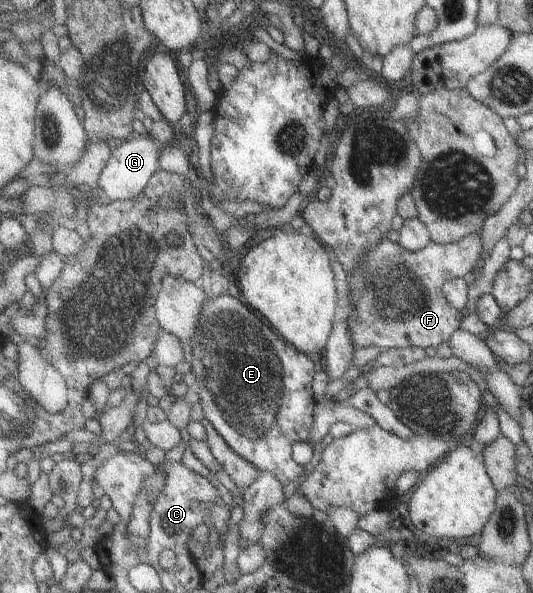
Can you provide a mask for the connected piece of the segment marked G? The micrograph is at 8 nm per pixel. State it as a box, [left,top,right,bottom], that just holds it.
[92,134,163,201]

